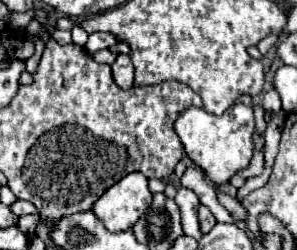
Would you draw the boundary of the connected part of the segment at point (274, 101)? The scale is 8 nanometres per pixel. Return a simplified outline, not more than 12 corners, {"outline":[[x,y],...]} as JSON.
{"outline":[[265,94],[263,108],[267,114],[281,110],[279,94]]}

